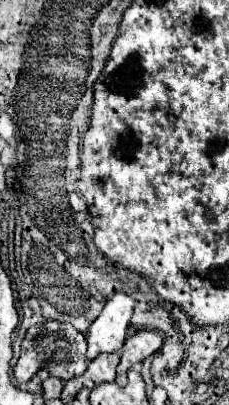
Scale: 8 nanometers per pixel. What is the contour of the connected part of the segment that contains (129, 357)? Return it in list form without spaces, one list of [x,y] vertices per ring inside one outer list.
[[[138,331],[136,335],[128,337],[120,355],[120,365],[118,365],[118,377],[116,383],[120,387],[126,385],[126,371],[134,365],[144,361],[146,357],[154,355],[162,347],[164,337],[158,331]]]

